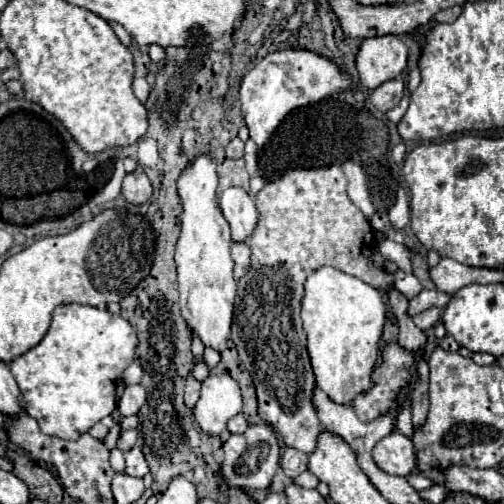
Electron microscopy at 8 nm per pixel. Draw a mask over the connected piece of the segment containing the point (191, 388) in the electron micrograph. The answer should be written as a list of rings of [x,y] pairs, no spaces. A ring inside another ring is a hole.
[[[194,376],[186,378],[186,394],[184,394],[184,402],[188,408],[194,408],[196,402],[200,398],[200,382]]]

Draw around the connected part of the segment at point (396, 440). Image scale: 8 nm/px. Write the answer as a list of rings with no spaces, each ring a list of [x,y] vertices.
[[[392,432],[378,442],[372,450],[372,458],[378,468],[398,476],[408,476],[416,466],[412,440],[398,432]]]

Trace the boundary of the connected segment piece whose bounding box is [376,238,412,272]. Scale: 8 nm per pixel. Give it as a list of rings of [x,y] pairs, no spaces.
[[[380,240],[378,242],[378,252],[386,258],[386,260],[392,260],[398,264],[400,270],[404,272],[412,272],[412,264],[410,264],[410,254],[408,254],[408,248],[402,246],[402,244],[396,244],[392,240]]]

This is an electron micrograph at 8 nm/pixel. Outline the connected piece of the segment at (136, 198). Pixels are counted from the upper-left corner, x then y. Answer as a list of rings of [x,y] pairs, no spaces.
[[[142,170],[128,174],[122,182],[122,196],[132,206],[142,206],[144,202],[148,202],[148,198],[152,196],[152,186],[148,176]]]

